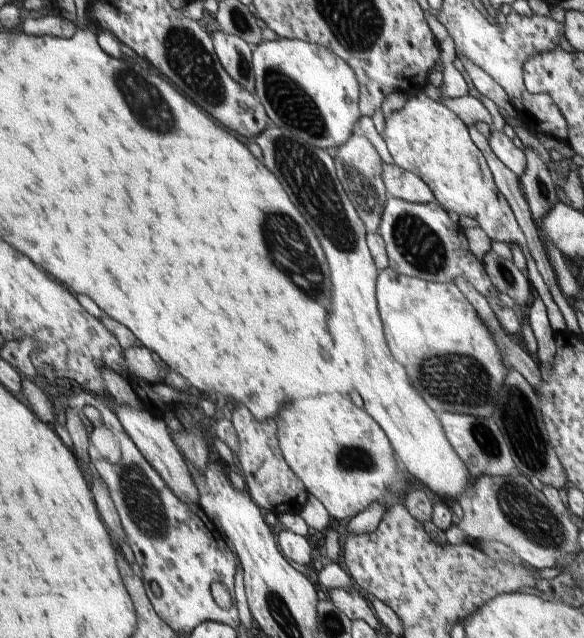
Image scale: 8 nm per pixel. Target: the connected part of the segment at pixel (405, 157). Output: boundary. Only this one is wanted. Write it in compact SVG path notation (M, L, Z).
M423 94L415 95L407 100L401 110L392 112L385 118L383 140L394 164L419 176L433 192L436 203L447 213L456 212L459 217L465 216L477 220L491 241L508 244L517 242L521 246L526 255L526 275L534 294L545 304L551 329L561 337L566 337L567 329L563 314L553 301L545 280L541 278L531 258L531 252L527 250L527 238L519 228L507 200L497 190L485 156L471 140L468 126L463 124L461 118L442 103Z

